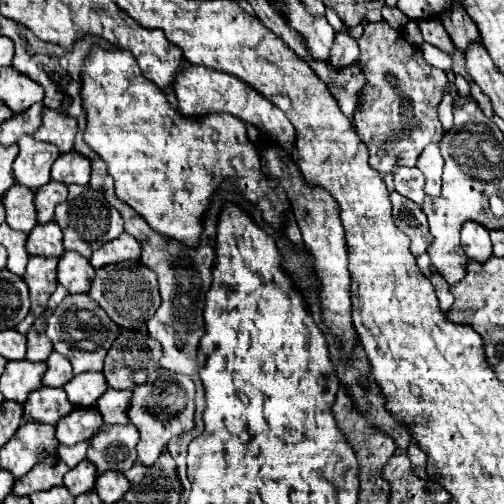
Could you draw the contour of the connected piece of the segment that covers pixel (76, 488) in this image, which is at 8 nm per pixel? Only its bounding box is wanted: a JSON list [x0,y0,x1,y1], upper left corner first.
[64,460,96,496]

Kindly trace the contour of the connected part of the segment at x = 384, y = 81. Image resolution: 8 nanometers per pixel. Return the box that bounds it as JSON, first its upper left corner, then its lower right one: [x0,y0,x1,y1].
[354,20,448,174]

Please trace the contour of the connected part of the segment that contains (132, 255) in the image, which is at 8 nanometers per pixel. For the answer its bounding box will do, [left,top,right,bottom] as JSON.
[90,232,142,268]

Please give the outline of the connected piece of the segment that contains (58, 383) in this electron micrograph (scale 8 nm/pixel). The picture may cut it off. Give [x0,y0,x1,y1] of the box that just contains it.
[42,352,74,388]

